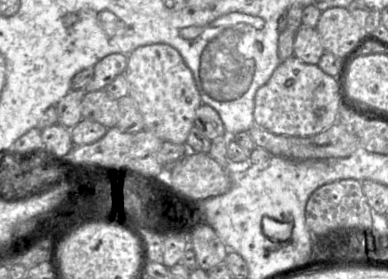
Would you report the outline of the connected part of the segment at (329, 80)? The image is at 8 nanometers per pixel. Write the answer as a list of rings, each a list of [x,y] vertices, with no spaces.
[[[295,56],[279,64],[269,81],[257,90],[254,101],[255,125],[273,134],[309,137],[338,122],[340,108],[333,76]]]

